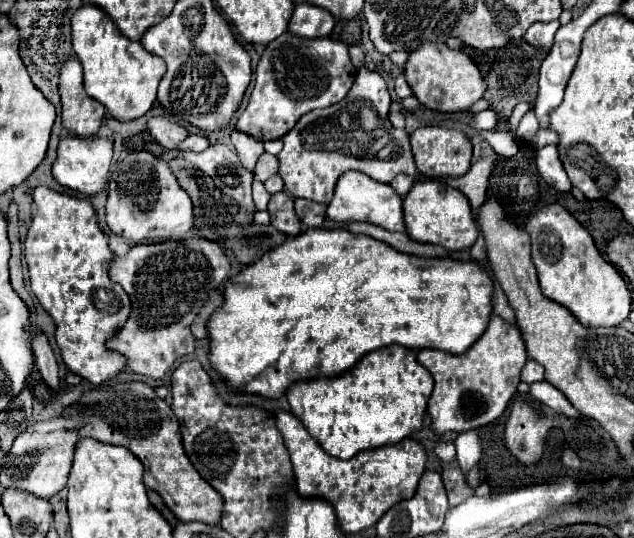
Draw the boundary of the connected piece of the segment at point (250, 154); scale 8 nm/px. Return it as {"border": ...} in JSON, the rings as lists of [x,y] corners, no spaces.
{"border":[[[233,130],[231,142],[233,142],[235,150],[237,150],[237,156],[239,156],[241,164],[243,164],[245,168],[255,170],[255,164],[257,164],[259,156],[265,152],[263,142],[251,138],[249,134],[245,134],[245,132],[241,132],[241,130]]]}

